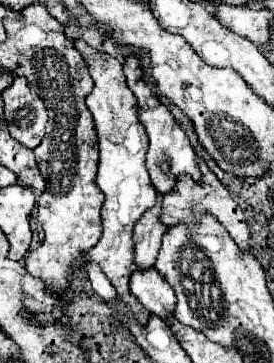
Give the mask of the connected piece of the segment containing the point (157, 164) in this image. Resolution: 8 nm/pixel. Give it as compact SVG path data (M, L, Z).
M129 57L123 65L123 71L127 75L127 85L129 89L135 93L137 97L137 105L139 105L139 121L145 127L147 135L149 135L149 151L147 151L147 171L151 177L153 187L165 195L171 193L175 189L175 183L179 179L179 175L189 175L195 183L201 183L201 171L197 167L195 161L195 151L187 139L187 135L183 133L183 129L175 123L173 115L167 111L165 105L159 103L159 99L155 97L155 93L143 83L141 79L141 69L139 69L139 61L135 57Z

